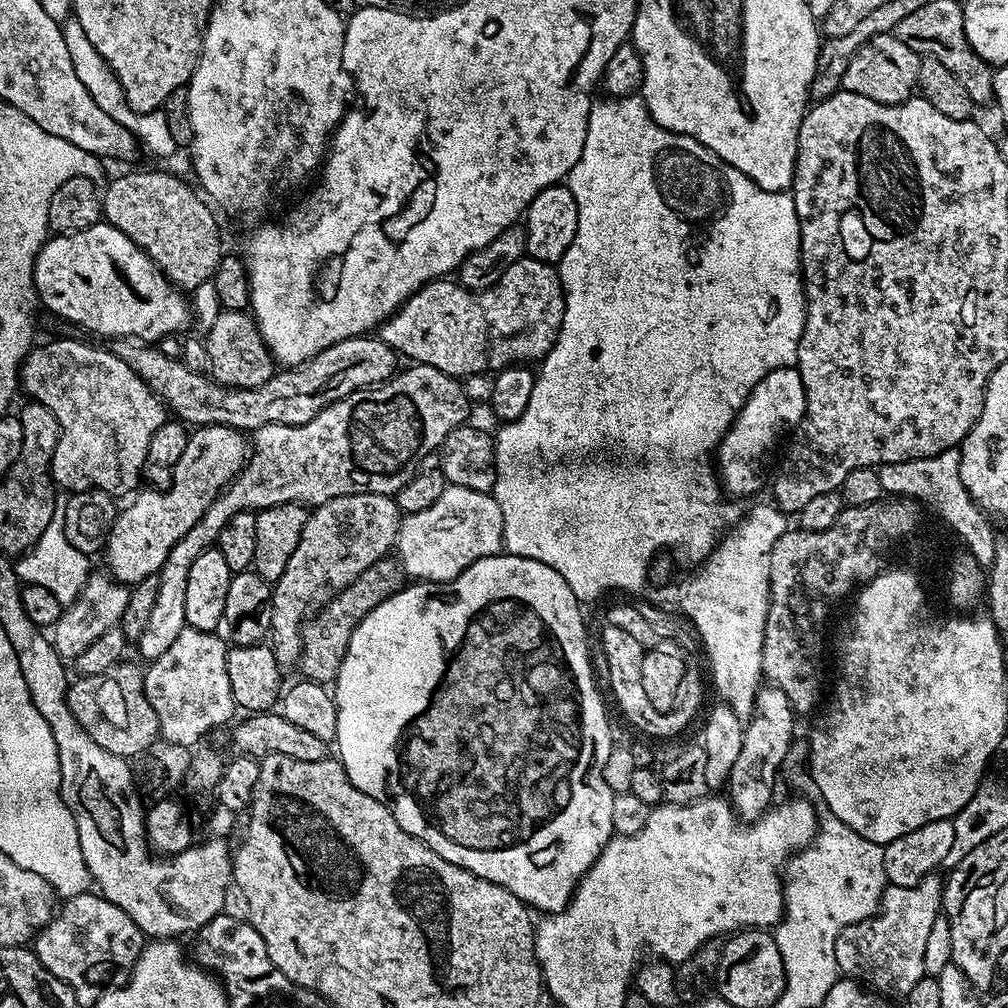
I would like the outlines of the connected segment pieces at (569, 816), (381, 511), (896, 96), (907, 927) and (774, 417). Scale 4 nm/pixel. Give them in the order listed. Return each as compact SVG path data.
M507 554L487 556L474 562L466 570L462 570L462 574L458 578L447 582L412 582L390 598L386 598L386 602L374 606L374 610L370 610L354 630L349 640L349 646L344 652L341 668L334 681L334 695L338 710L338 730L336 731L334 748L335 751L336 748L340 751L338 759L344 765L350 782L354 786L358 786L358 790L362 790L362 794L370 794L370 798L374 798L388 807L390 814L394 814L398 826L402 826L402 830L406 830L406 834L410 834L421 840L426 846L430 846L430 850L434 850L434 854L438 854L443 860L454 866L462 866L466 870L470 870L478 878L489 880L506 890L510 890L517 898L523 900L533 909L541 908L541 913L544 914L561 912L562 909L568 907L568 902L572 899L572 894L576 890L580 877L585 876L592 869L593 862L600 857L601 850L614 836L612 823L614 822L616 793L612 792L604 777L607 758L613 750L614 741L612 741L612 728L608 725L608 712L604 709L604 700L600 697L599 690L596 689L595 678L592 677L592 660L588 657L588 632L584 629L584 616L580 613L580 608L582 608L581 601L576 599L570 586L566 586L566 578L562 578L562 574L558 574L558 570L550 570L550 566L546 566L546 562L534 562L530 558Z
M373 492L335 496L326 503L317 505L309 513L298 547L291 554L282 577L273 585L270 647L281 669L288 670L291 664L292 667L299 665L300 652L303 650L301 632L305 622L320 612L333 596L354 583L370 566L387 557L387 554L395 547L401 519L401 510L392 496Z
M895 34L875 36L857 50L850 60L850 66L846 66L846 74L842 74L842 89L862 94L862 98L874 98L874 102L900 104L903 100L909 100L917 91L921 59Z
M939 875L927 876L921 884L909 888L888 884L880 899L880 907L876 915L868 920L846 926L838 934L838 942L834 942L834 958L837 969L845 977L859 978L871 991L885 997L900 996L907 998L912 989L926 975L922 958L926 955L926 942L930 938L930 929L934 922L941 919L944 890Z
M795 366L774 370L754 386L718 449L718 479L729 497L752 496L763 486L780 435L791 433L804 417L805 410L806 390Z

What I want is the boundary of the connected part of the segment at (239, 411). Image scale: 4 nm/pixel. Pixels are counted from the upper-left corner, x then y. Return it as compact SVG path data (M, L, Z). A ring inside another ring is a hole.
M365 334L346 338L322 350L297 368L277 371L262 386L253 388L228 388L203 372L191 372L183 359L159 352L159 347L149 346L131 338L115 341L114 351L146 386L164 404L175 419L188 426L221 424L237 428L245 434L255 434L262 426L271 424L305 424L326 406L346 398L363 388L375 388L391 380L398 371L398 354L375 335Z

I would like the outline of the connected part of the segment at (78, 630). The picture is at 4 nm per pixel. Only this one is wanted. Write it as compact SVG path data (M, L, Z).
M107 571L89 575L84 581L84 587L76 595L76 601L67 605L56 623L51 625L50 639L56 653L65 662L75 661L76 656L82 654L82 650L87 650L102 634L106 634L106 630L117 627L122 614L126 614L129 591L129 585L121 584Z

